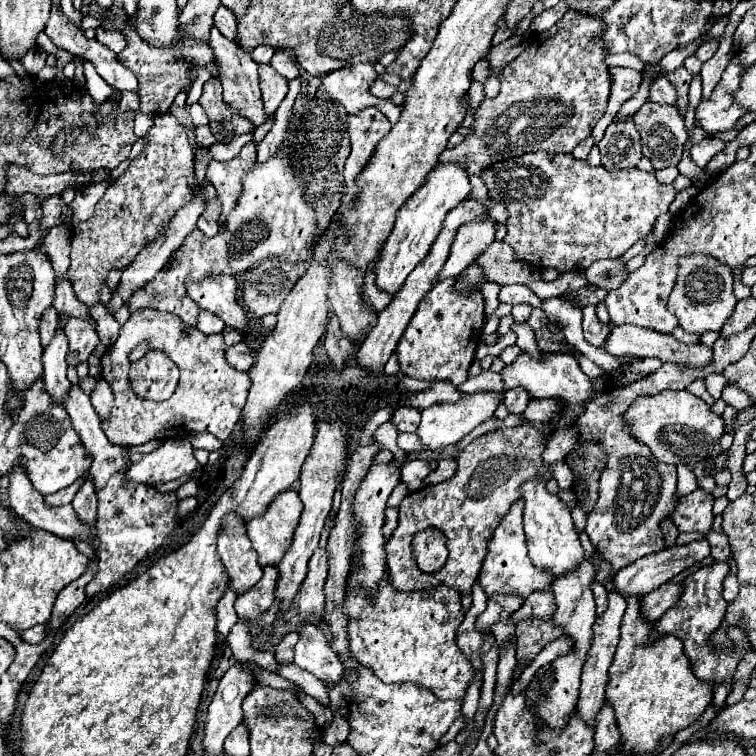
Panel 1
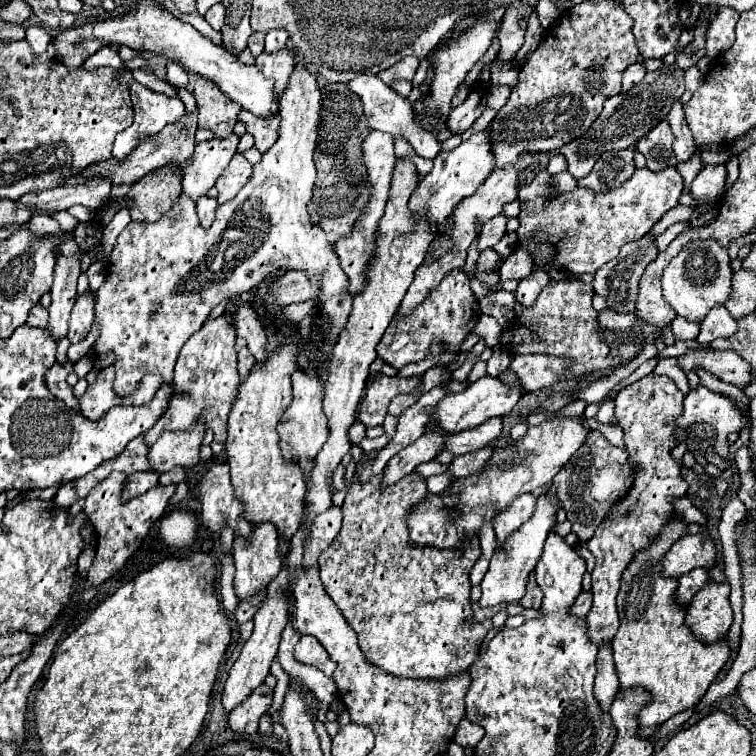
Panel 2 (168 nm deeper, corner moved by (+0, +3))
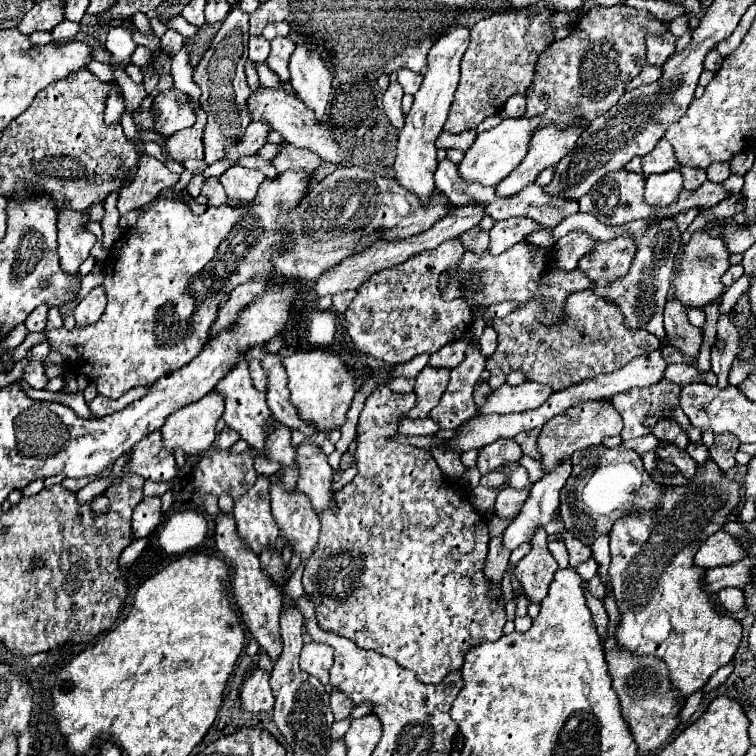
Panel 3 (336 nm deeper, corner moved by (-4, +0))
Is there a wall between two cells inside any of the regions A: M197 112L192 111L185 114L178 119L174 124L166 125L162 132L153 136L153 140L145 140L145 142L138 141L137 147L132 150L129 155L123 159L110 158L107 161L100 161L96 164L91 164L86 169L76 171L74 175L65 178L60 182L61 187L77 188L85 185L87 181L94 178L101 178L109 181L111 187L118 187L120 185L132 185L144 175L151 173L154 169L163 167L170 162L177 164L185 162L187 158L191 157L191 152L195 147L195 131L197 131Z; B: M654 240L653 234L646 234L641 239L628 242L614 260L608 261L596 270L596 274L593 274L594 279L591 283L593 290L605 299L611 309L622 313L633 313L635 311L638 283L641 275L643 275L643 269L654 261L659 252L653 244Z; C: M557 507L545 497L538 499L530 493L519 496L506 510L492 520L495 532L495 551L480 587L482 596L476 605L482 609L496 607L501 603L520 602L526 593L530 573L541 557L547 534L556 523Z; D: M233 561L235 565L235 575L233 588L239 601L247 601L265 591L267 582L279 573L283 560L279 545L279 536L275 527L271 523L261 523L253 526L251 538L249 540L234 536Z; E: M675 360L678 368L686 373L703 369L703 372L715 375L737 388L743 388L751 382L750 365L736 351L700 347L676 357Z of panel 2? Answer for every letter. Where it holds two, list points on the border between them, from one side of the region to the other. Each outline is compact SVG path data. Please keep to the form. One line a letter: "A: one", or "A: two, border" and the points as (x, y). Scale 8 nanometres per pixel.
A: one
B: one
C: two, border (537, 499), (535, 508), (529, 518), (500, 547), (495, 548)
D: one
E: one

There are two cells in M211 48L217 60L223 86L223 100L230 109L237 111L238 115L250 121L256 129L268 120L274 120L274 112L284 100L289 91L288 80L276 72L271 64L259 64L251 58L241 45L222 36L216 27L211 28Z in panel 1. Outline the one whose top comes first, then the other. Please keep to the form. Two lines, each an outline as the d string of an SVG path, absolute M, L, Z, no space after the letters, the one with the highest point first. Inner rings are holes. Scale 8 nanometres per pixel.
M216 27L211 28L211 48L217 60L223 86L223 100L230 109L237 111L238 115L250 121L253 129L256 129L268 120L274 120L274 113L267 115L263 107L261 90L259 86L258 63L251 58L251 53L246 52L241 45L222 36Z
M259 64L259 86L267 115L273 114L289 91L288 80L276 72L271 64Z

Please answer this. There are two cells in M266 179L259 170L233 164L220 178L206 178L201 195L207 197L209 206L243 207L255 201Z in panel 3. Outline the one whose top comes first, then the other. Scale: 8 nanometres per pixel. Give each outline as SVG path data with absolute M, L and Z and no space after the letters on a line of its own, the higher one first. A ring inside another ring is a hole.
M235 164L225 170L219 178L228 199L246 200L246 202L255 201L259 187L266 179L266 175L259 170L243 168Z
M215 177L206 178L205 183L203 183L201 195L207 197L209 206L228 205L234 208L243 207L252 203L246 202L246 200L228 199L228 195L226 195L221 183L219 178Z

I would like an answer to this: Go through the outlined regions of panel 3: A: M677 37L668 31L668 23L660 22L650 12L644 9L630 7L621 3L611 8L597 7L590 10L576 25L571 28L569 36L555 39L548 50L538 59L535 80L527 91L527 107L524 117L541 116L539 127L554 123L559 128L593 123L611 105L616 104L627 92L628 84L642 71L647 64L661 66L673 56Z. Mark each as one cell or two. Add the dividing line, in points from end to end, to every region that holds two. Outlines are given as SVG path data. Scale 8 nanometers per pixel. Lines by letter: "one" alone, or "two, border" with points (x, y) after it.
A: two, border (667, 31), (660, 35), (648, 34), (644, 38), (647, 62)

